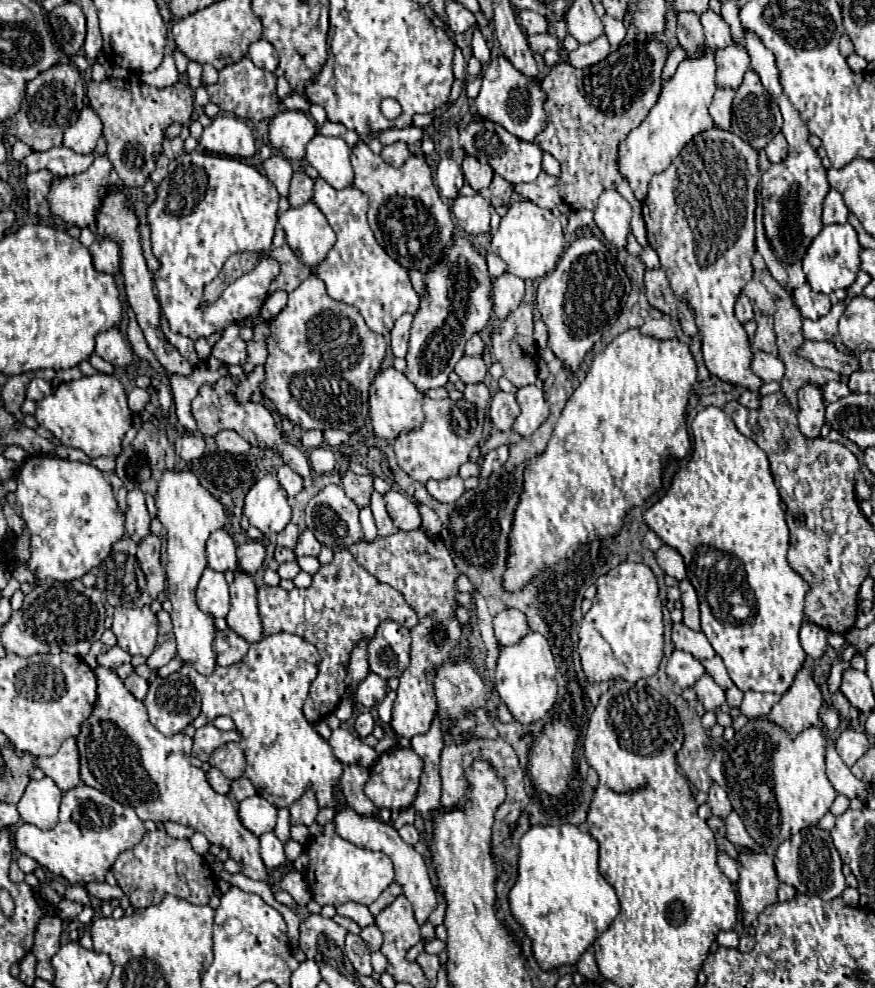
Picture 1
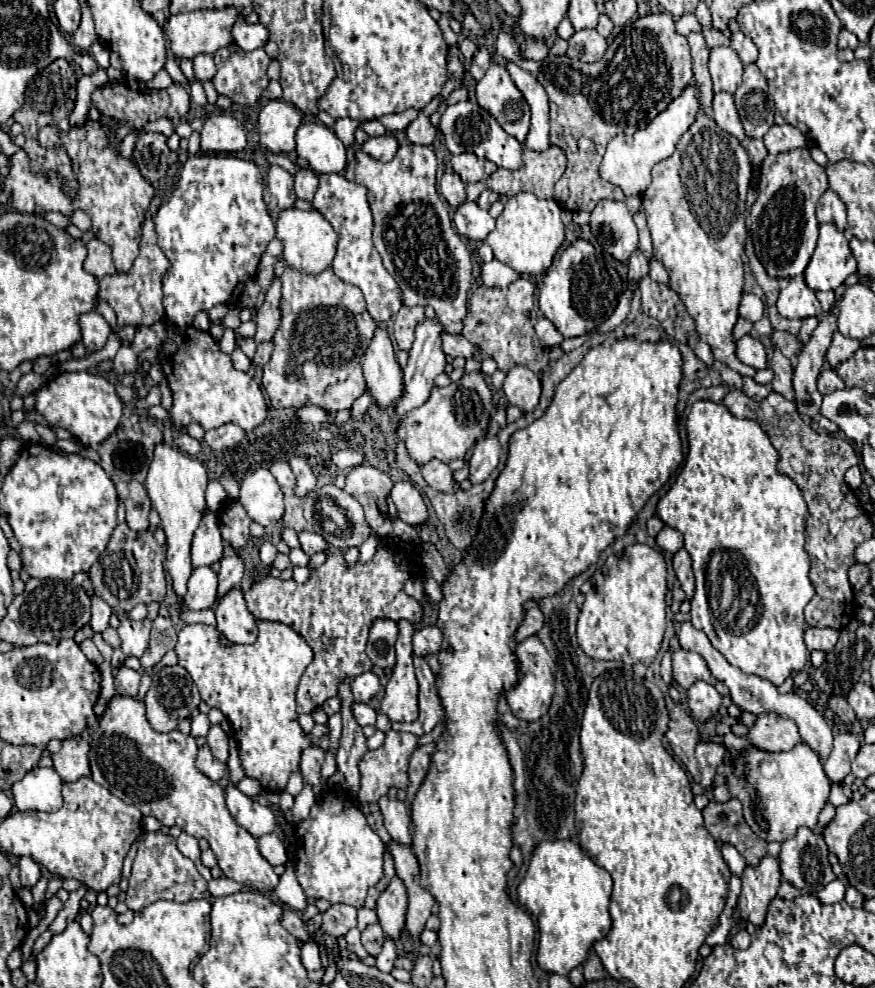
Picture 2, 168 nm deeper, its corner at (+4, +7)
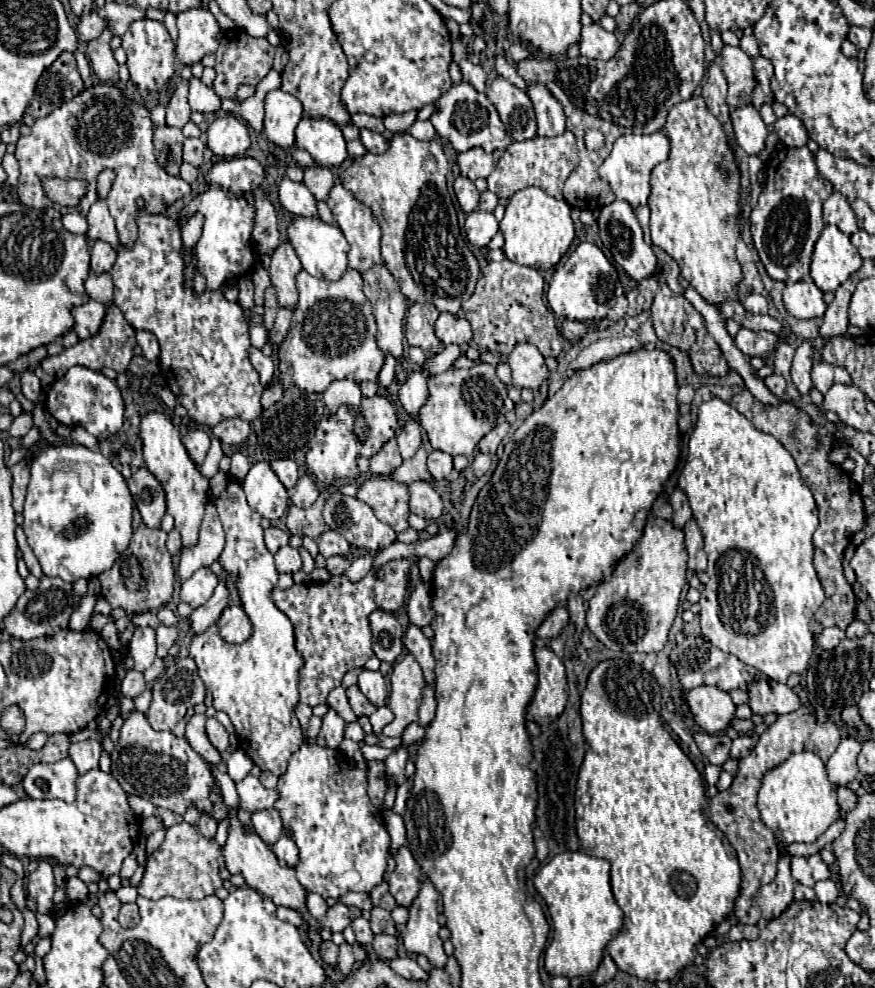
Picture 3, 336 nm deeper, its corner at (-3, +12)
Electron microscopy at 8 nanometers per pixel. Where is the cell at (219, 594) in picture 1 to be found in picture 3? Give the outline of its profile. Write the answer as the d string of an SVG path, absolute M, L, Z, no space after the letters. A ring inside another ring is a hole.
M201 568L181 584L181 602L187 602L191 608L203 606L211 598L217 582L217 576L209 568Z

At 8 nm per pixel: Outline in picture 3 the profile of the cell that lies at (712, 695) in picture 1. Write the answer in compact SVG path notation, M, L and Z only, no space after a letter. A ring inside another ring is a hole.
M699 686L687 692L687 704L697 726L709 734L725 732L735 718L731 696L715 686Z

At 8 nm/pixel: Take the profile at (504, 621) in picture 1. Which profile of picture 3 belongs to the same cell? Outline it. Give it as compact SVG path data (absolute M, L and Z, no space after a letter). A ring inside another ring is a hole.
M563 604L563 608L557 606L557 608L555 608L547 618L545 618L545 622L539 626L539 630L537 630L537 638L549 640L549 638L559 636L561 630L567 626L567 622L569 622L567 606L565 606L565 604Z

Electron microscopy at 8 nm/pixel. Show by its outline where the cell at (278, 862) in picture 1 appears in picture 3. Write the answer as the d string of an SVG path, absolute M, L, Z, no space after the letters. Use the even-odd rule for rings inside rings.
M281 836L281 838L271 846L271 850L275 852L275 856L277 856L281 862L285 862L285 864L291 866L291 868L295 868L295 864L299 862L299 848L297 848L295 842L293 842L291 838L287 838L287 836Z

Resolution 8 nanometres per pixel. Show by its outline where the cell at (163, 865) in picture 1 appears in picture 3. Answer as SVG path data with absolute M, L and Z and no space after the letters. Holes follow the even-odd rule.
M181 822L167 828L165 842L157 852L153 852L147 858L145 876L139 884L139 894L153 900L159 900L163 896L199 900L221 888L223 884L219 876L221 868L223 868L223 846L219 846L215 838L201 836L197 826Z

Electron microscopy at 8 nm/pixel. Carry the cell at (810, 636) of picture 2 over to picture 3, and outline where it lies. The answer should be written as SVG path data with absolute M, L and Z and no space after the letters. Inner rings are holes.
M825 628L825 630L815 638L815 644L821 646L823 650L833 650L843 638L845 638L845 632L843 632L843 630L839 630L839 628Z

